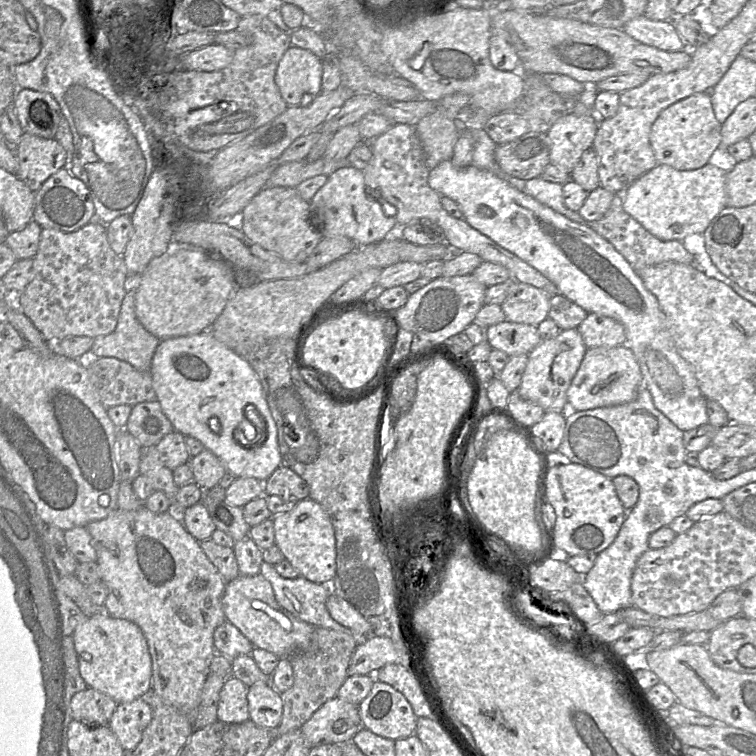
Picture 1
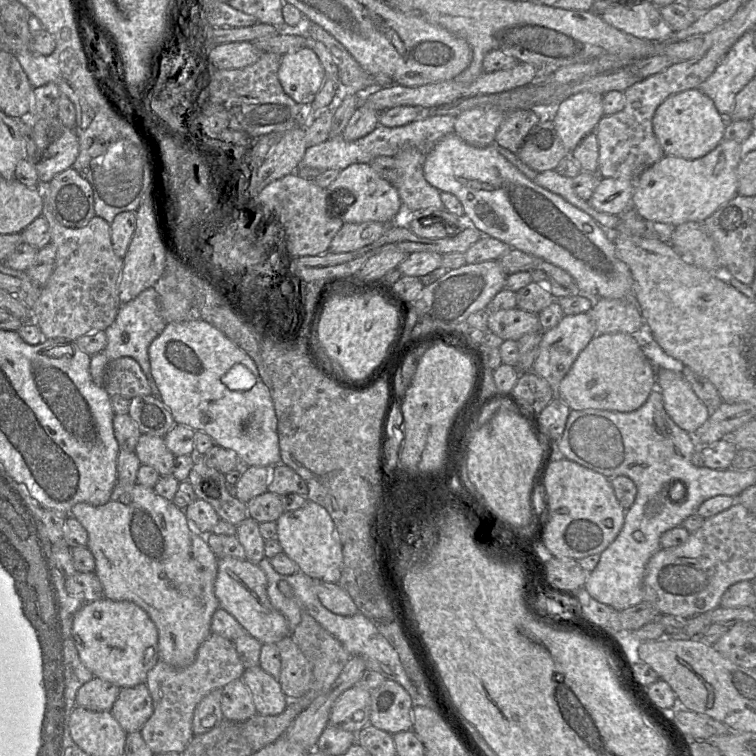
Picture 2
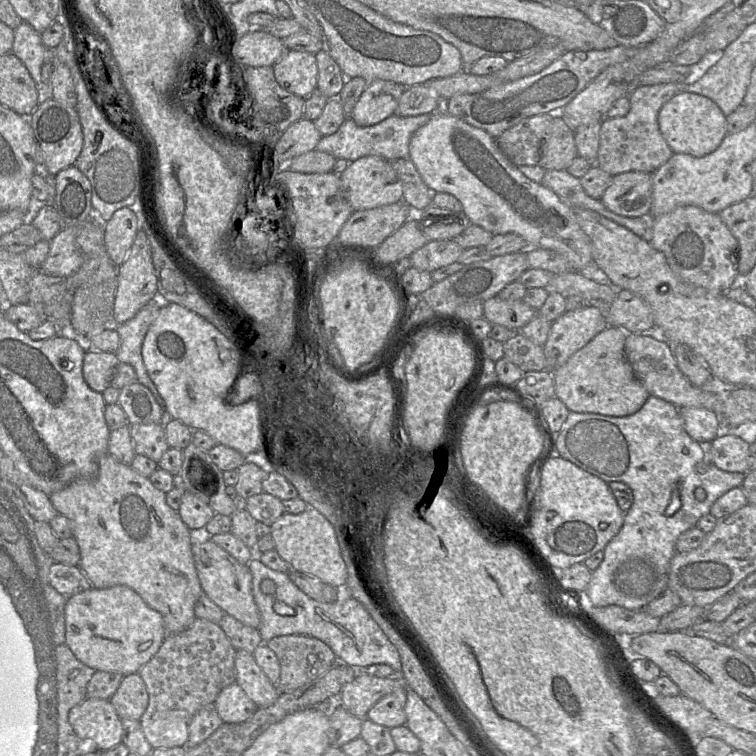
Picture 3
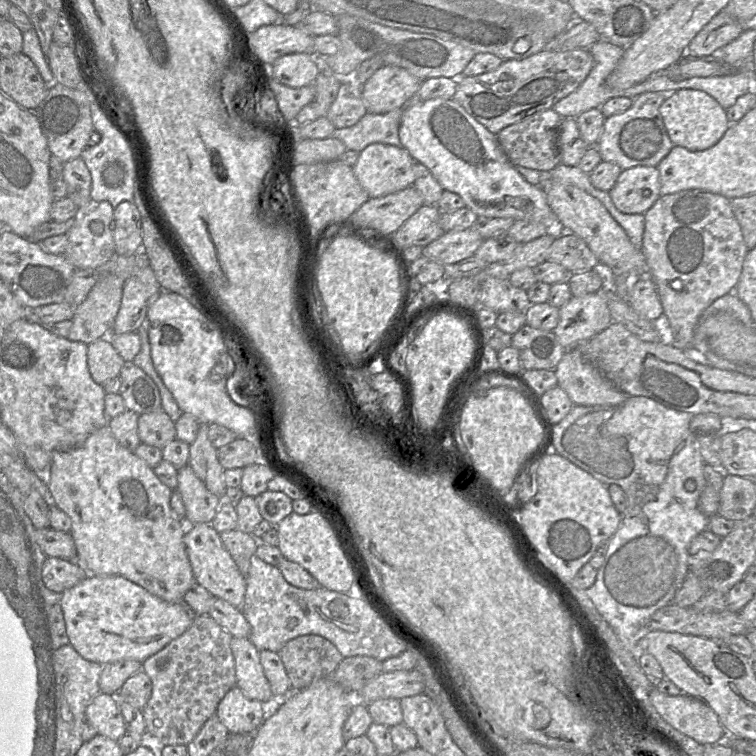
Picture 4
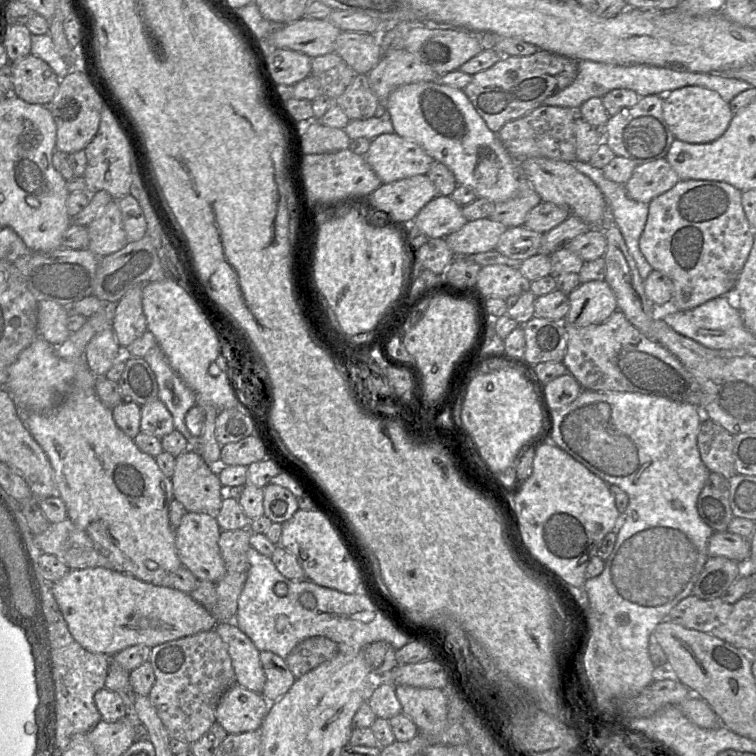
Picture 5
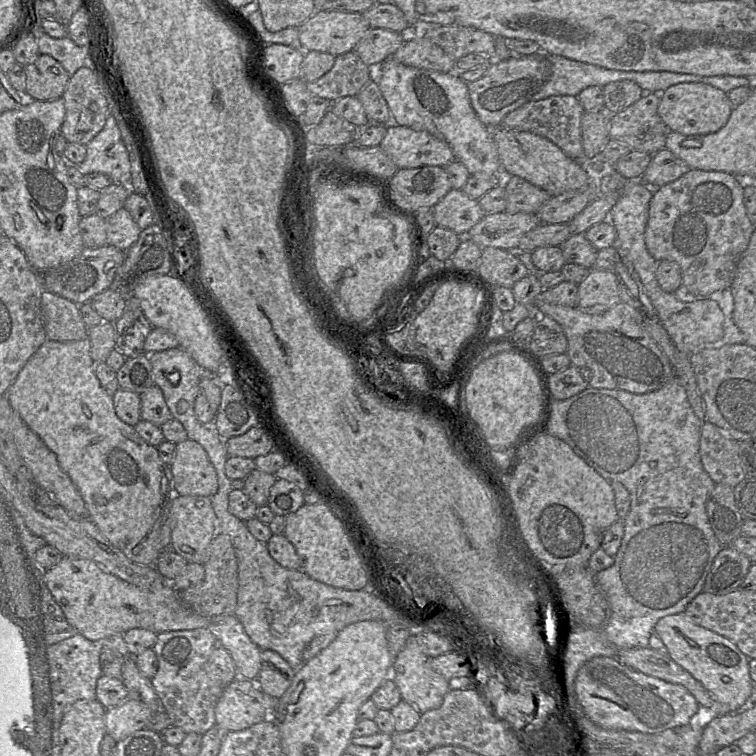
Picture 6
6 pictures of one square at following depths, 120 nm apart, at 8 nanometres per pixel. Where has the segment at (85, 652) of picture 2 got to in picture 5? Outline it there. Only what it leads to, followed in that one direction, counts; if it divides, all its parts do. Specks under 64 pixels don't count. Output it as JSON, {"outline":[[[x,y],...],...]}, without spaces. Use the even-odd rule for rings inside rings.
{"outline":[[[104,567],[71,569],[62,579],[53,583],[52,592],[74,641],[89,652],[107,656],[114,656],[134,645],[146,645],[153,648],[168,641],[210,631],[218,623],[189,594],[169,586],[147,583],[130,574]]]}

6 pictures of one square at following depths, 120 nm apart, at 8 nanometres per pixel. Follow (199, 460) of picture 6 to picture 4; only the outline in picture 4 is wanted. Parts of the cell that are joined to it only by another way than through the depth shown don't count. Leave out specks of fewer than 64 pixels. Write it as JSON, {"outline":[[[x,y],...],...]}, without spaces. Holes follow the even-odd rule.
{"outline":[[[189,465],[178,469],[177,480],[178,485],[175,491],[180,494],[183,501],[187,524],[211,524],[219,506],[223,501],[228,501],[226,494],[221,497],[212,494]]]}

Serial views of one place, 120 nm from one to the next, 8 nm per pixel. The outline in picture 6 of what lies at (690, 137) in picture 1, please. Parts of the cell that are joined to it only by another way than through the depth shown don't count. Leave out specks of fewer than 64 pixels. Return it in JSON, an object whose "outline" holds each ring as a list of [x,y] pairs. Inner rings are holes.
{"outline":[[[679,83],[661,95],[658,114],[670,131],[695,136],[720,130],[727,123],[732,109],[727,93],[718,88],[705,83]]]}

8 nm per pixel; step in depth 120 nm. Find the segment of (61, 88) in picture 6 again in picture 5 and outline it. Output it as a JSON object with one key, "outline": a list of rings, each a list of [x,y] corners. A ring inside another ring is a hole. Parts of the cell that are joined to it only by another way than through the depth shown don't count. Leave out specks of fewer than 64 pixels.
{"outline":[[[32,54],[10,62],[13,94],[30,104],[49,104],[61,80],[53,69]]]}

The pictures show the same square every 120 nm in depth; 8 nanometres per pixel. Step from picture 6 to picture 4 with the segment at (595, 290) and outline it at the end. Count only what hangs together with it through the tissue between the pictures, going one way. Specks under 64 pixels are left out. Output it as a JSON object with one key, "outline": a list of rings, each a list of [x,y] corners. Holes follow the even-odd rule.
{"outline":[[[595,292],[581,297],[572,296],[560,308],[559,321],[553,332],[565,350],[570,350],[605,330],[611,323],[602,292]]]}

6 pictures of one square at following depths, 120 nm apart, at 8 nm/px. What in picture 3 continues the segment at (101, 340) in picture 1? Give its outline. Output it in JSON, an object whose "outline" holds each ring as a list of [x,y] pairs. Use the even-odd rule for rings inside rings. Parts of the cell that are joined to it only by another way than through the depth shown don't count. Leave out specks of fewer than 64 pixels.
{"outline":[[[157,291],[155,296],[133,318],[115,326],[120,338],[120,346],[115,355],[119,362],[131,365],[136,372],[138,382],[151,391],[163,411],[160,422],[163,426],[173,418],[167,412],[165,401],[148,375],[142,359],[142,344],[150,325],[160,310],[169,303],[171,302]]]}

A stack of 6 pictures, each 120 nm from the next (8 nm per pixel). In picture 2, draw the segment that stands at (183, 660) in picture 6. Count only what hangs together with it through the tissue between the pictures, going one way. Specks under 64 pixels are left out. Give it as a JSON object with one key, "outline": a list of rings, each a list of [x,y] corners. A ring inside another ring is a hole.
{"outline":[[[213,632],[199,646],[194,661],[187,667],[176,668],[161,660],[147,673],[145,685],[151,696],[153,713],[140,734],[153,752],[182,754],[193,738],[192,719],[196,706],[211,691],[241,679],[245,668],[232,641]]]}

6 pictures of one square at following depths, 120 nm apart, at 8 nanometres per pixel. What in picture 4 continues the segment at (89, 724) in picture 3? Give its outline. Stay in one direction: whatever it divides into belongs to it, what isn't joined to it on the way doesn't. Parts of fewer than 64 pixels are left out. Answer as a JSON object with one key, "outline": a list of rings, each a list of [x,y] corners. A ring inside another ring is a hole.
{"outline":[[[100,693],[86,709],[86,718],[98,734],[118,741],[126,733],[126,725],[117,695]]]}

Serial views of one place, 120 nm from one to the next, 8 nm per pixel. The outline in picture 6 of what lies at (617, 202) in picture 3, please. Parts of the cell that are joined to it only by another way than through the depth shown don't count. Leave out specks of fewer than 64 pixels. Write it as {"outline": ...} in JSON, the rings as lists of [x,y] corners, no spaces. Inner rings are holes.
{"outline":[[[666,147],[652,156],[641,181],[652,189],[673,182],[690,170],[689,166]]]}

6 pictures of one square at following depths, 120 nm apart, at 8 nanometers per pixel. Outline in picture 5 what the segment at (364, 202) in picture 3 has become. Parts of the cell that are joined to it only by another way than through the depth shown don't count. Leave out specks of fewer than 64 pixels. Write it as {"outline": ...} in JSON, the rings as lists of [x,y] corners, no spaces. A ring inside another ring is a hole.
{"outline":[[[395,132],[374,138],[365,159],[382,184],[426,174],[434,162],[417,143]]]}

